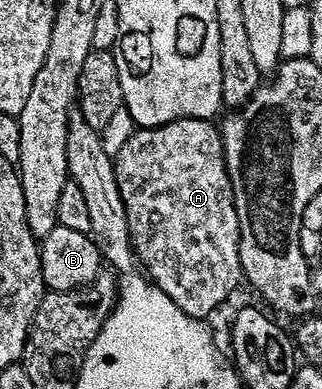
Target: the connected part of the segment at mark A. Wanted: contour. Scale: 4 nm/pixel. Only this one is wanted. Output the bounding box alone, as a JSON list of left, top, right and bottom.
[116,118,244,320]

